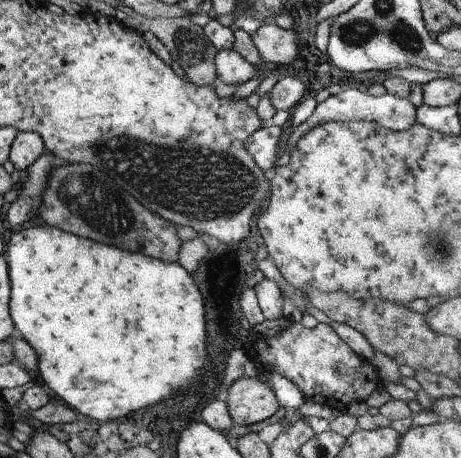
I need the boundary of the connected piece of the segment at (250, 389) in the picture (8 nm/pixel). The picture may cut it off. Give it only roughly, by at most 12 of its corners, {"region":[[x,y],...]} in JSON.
{"region":[[236,379],[222,394],[238,425],[266,421],[279,407],[269,385]]}

